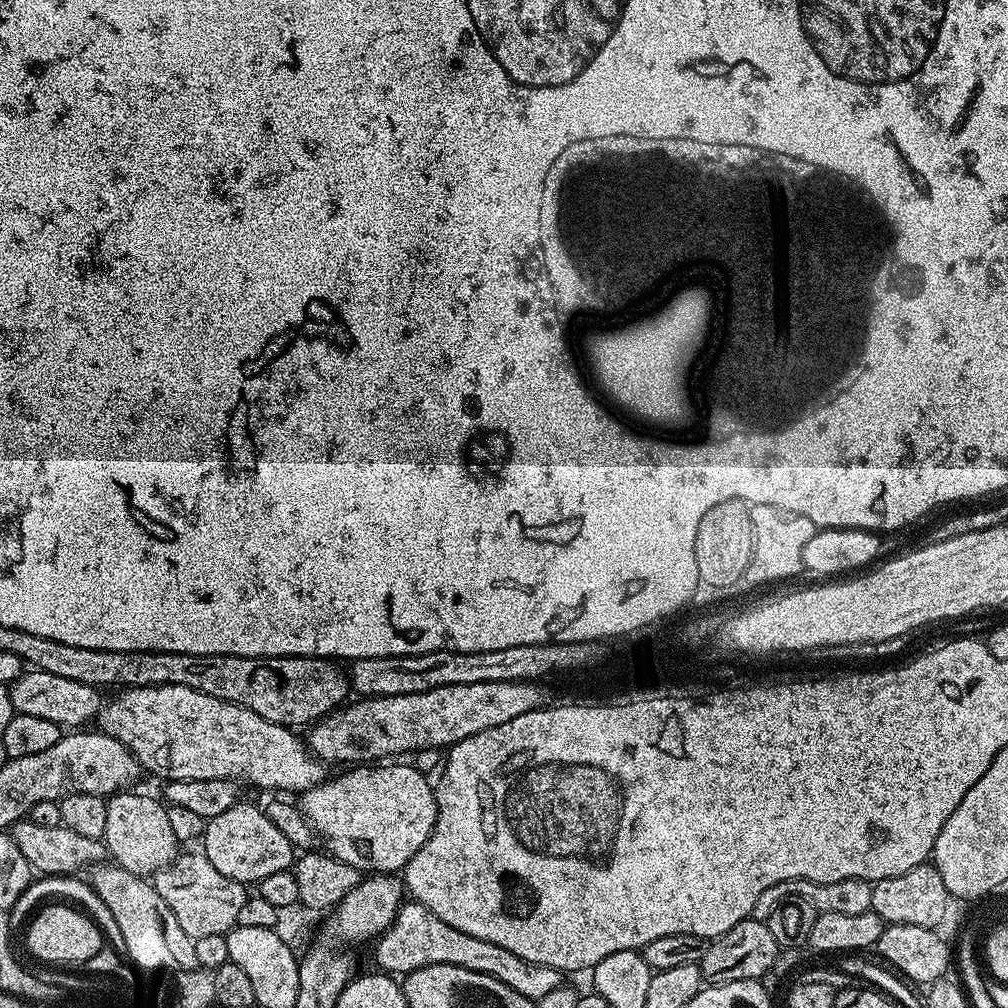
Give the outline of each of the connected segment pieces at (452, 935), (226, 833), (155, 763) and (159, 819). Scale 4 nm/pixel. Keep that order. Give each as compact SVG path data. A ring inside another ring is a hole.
M405 902L400 906L399 914L392 925L375 941L377 969L388 974L407 974L426 966L462 966L466 970L474 970L478 974L490 974L490 978L498 978L498 982L506 982L510 990L518 990L526 999L533 1002L546 998L550 990L558 990L565 983L565 973L554 966L542 966L534 962L526 962L526 958L518 958L518 954L510 954L510 950L502 950L502 946L494 946L494 942L482 942L482 938L473 938L470 934L462 934L462 930L454 930L454 926L446 926L438 914L430 914L426 906L415 902Z
M237 802L230 810L222 810L222 814L205 823L202 855L214 870L226 874L226 878L234 878L234 882L245 886L256 886L262 878L270 878L270 874L286 872L293 867L294 845L274 822L270 822L263 807L244 803Z
M169 684L157 688L124 688L113 696L116 697L109 704L107 701L96 713L95 727L118 738L118 742L122 742L122 746L129 748L138 758L141 769L161 776L161 781L214 778L234 780L244 786L253 784L256 788L272 792L268 794L302 794L326 778L325 765L312 755L305 741L301 737L299 740L293 729L270 722L254 714L254 710L246 710L234 702L202 694L202 690L190 690L190 686Z
M140 790L118 792L107 797L106 834L102 843L114 863L119 868L130 870L130 874L135 876L155 877L178 855L178 842L170 827L168 808L157 800L152 796L143 796Z

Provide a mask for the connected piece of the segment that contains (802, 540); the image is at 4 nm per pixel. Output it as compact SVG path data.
M754 504L749 512L753 527L753 549L756 554L751 571L745 571L743 583L756 588L759 584L770 583L771 580L784 580L787 576L801 574L804 567L802 550L818 531L816 524L805 516L784 512L775 504Z

